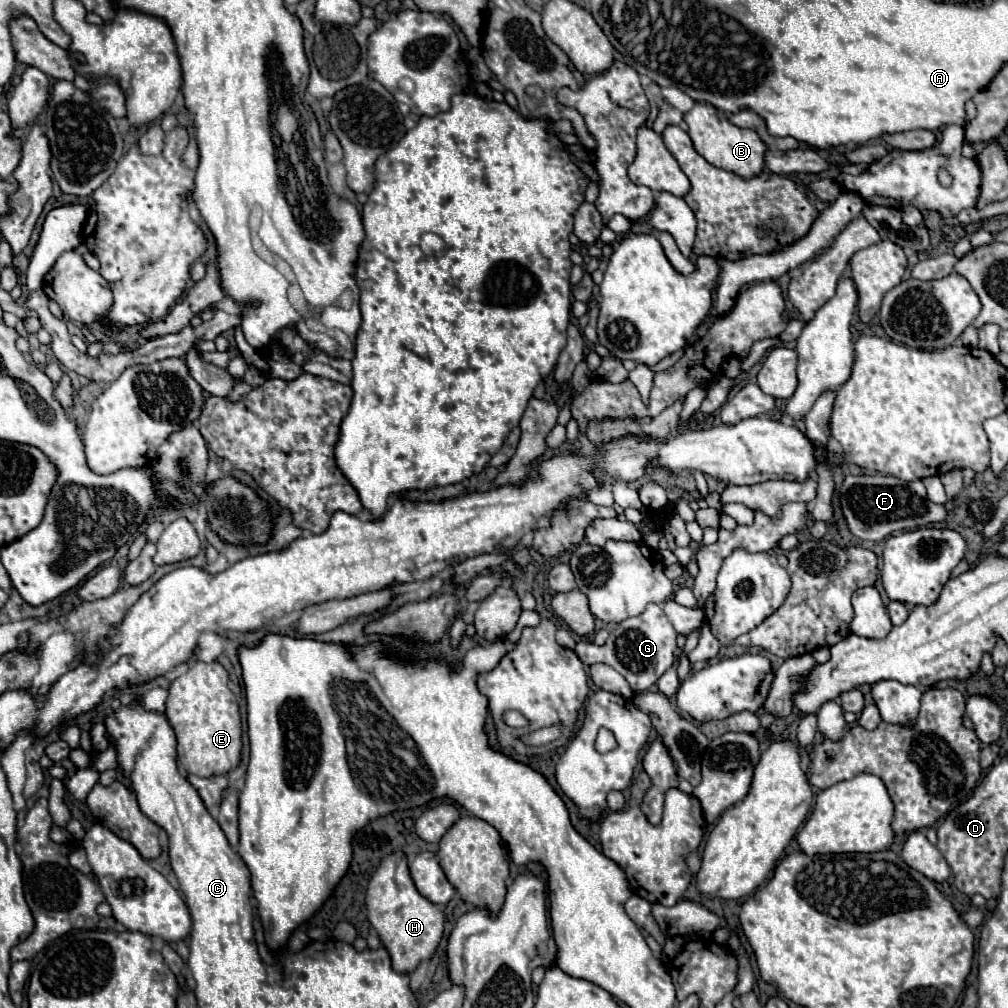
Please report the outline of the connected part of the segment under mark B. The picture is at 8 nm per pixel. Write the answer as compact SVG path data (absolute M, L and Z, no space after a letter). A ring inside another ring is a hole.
M698 102L690 112L686 112L684 122L688 124L688 136L692 138L696 152L704 156L712 166L734 172L744 180L750 180L764 172L764 154L768 148L754 130L744 130L730 124L724 116L720 116L720 110L704 102Z

